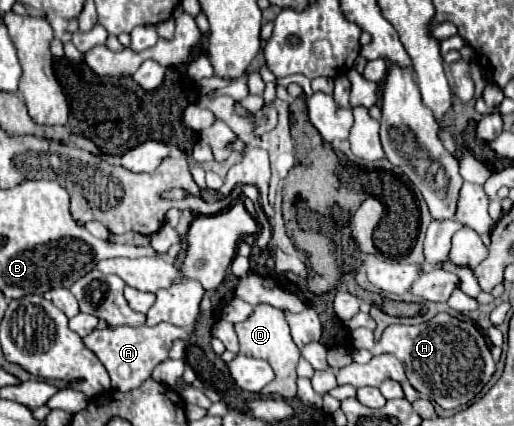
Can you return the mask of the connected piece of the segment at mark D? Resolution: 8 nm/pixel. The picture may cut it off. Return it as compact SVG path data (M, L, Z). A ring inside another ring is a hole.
M258 304L258 306L254 306L254 312L244 322L234 324L234 330L236 330L236 336L240 340L240 352L270 362L270 366L276 372L274 382L264 386L264 390L260 394L280 396L284 400L292 400L296 396L296 364L300 358L300 350L292 342L284 312L270 306L270 304Z

